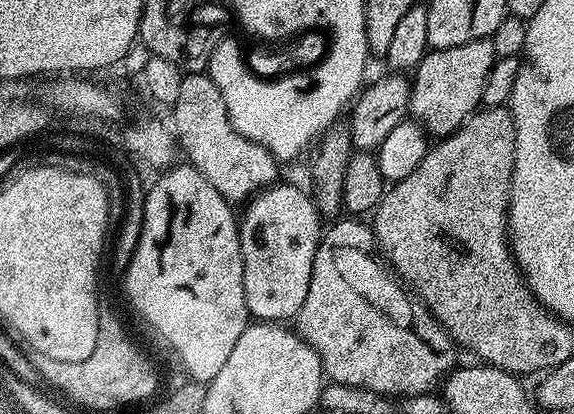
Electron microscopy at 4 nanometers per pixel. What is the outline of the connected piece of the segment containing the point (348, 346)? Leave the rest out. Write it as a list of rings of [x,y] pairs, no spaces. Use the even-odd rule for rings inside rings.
[[[327,247],[316,249],[308,293],[297,322],[298,335],[317,353],[324,376],[332,383],[402,397],[434,392],[444,378],[439,374],[439,359],[435,359],[415,335],[407,339],[407,331],[391,327],[391,323],[387,323],[383,315],[375,315],[359,295],[351,295],[351,291],[343,287],[343,279],[335,275],[335,263],[331,263],[331,251],[327,251]]]

